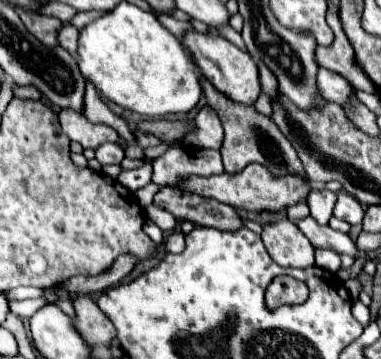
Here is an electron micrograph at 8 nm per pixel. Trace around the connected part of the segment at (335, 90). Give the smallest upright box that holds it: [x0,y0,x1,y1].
[319,70,355,108]

